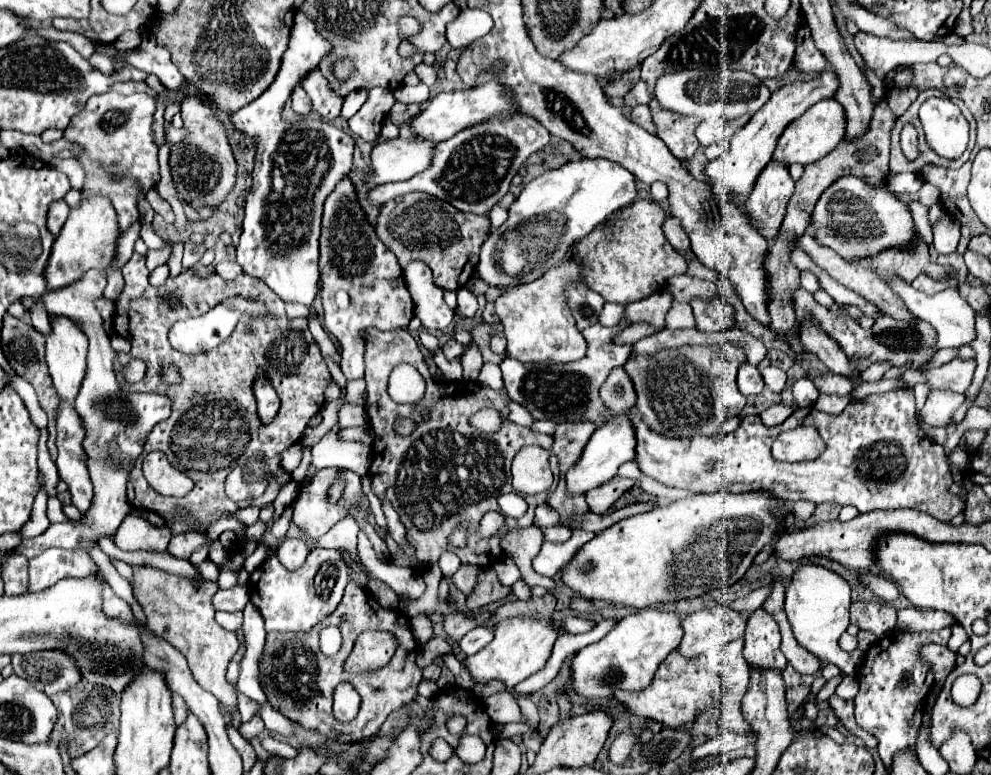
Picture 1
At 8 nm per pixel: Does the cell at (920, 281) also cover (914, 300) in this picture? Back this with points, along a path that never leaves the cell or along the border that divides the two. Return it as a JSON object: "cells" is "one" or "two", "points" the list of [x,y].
{"cells":"two","points":[[912,284],[913,288],[928,295],[938,294],[950,287],[957,287]]}

